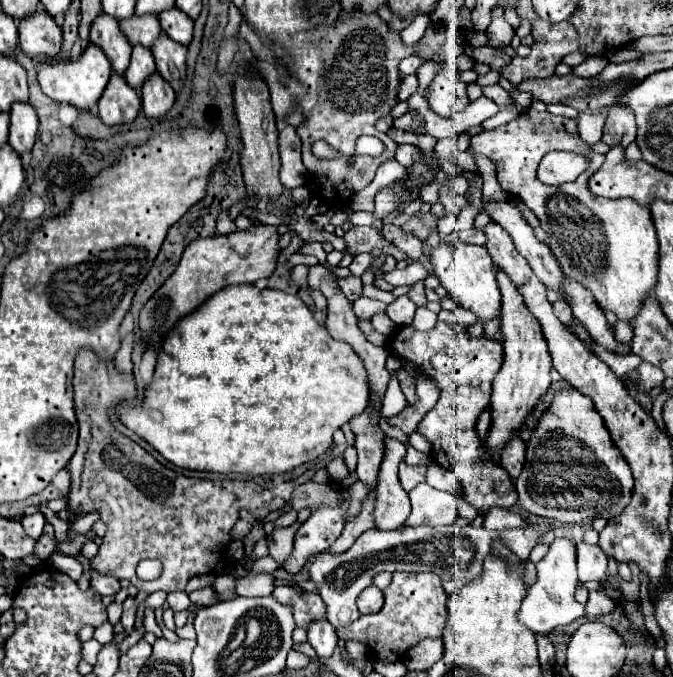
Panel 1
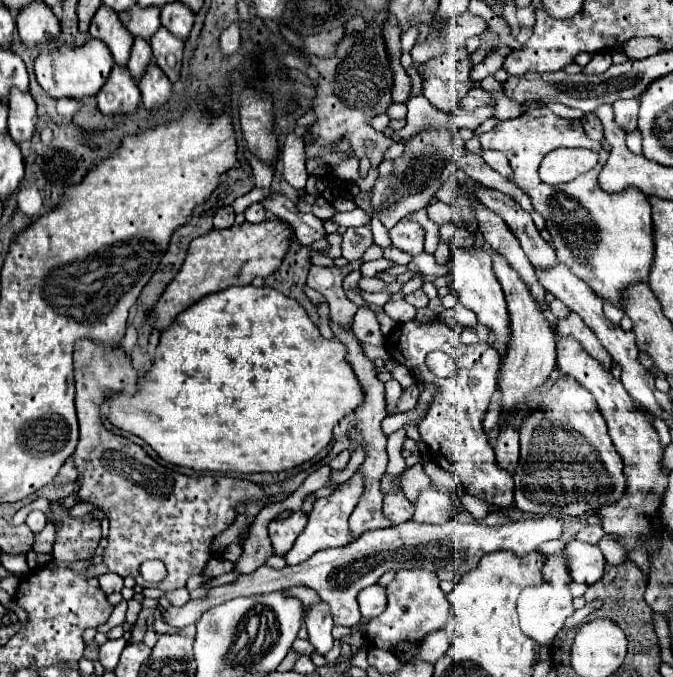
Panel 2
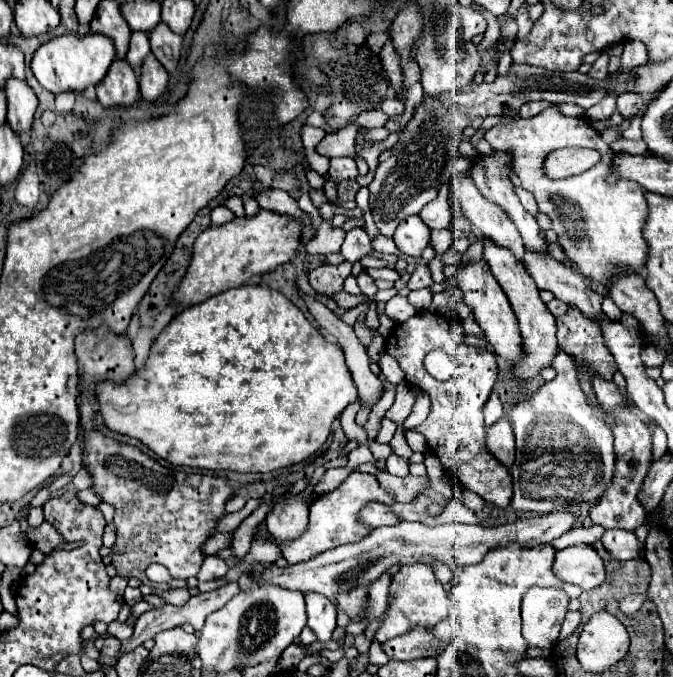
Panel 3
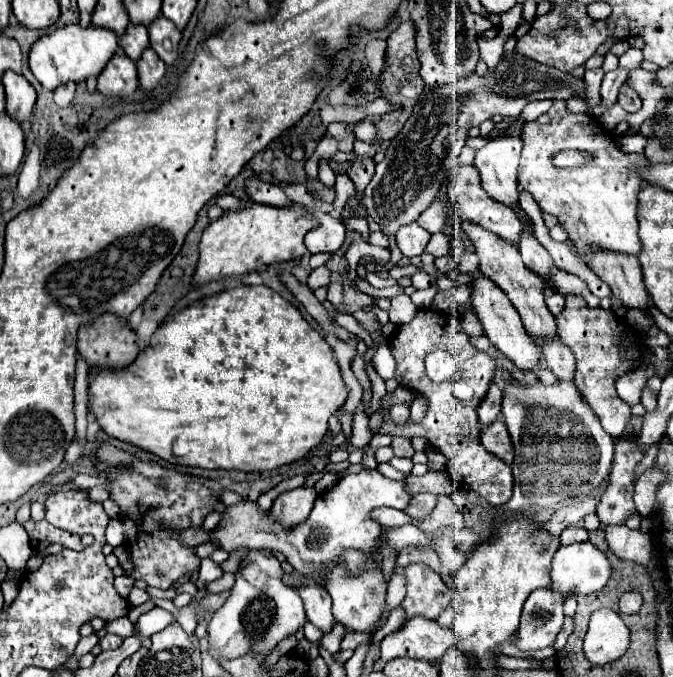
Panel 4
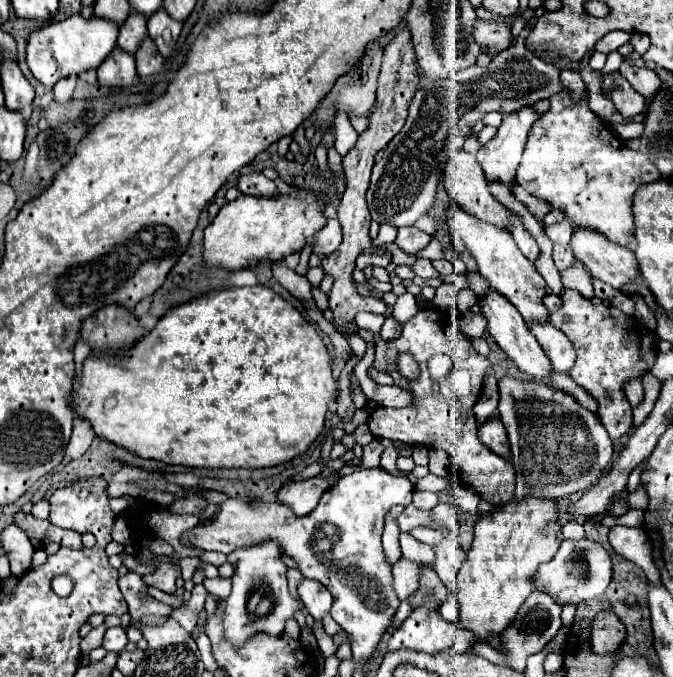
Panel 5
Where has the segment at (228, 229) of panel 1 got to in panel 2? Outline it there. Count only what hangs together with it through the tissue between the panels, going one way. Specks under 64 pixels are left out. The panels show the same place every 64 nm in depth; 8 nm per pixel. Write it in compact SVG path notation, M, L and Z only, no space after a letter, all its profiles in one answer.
M221 206L213 216L213 226L216 229L231 227L235 222L235 212L231 206Z

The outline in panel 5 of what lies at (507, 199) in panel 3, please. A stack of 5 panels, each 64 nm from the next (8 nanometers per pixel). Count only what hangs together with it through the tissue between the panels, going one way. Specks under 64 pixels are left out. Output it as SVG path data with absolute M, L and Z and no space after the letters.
M522 108L520 112L506 116L496 136L478 150L478 164L482 166L488 184L504 184L508 190L514 188L526 136L536 118L532 108Z

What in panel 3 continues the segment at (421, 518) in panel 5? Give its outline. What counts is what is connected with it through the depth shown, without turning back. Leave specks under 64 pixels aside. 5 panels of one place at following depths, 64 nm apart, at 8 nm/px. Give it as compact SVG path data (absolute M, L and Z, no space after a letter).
M368 502L358 512L358 522L368 526L368 528L380 528L380 526L398 524L400 520L396 520L396 516L392 516L392 512L388 512L386 504L382 504L382 502Z

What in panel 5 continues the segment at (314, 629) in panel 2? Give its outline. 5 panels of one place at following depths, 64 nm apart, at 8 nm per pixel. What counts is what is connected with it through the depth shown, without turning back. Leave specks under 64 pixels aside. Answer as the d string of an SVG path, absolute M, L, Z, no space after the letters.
M304 578L300 584L298 584L298 596L300 600L304 602L304 608L306 612L316 620L316 622L322 622L324 616L330 612L332 608L332 596L330 592L316 580L308 580Z

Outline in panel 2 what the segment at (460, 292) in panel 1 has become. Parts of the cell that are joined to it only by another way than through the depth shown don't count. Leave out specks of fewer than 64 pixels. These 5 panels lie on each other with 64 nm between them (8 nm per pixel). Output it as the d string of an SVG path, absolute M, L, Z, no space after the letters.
M464 248L456 258L446 258L444 266L448 266L446 278L450 280L452 290L458 294L460 304L464 304L468 310L472 310L478 316L478 322L484 326L490 326L490 330L498 336L496 348L504 350L508 340L508 310L504 302L502 288L492 272L492 252L490 250L478 250L478 248Z

